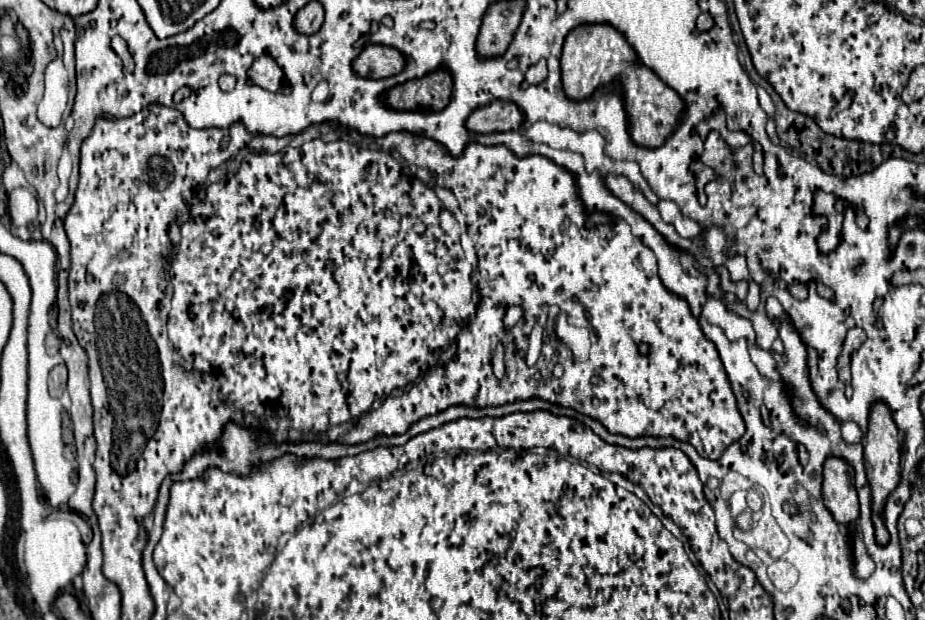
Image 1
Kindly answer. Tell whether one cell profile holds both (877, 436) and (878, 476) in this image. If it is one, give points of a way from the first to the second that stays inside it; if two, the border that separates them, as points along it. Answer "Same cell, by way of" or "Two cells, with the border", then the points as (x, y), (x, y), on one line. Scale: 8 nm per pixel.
Same cell, by way of (880, 456)

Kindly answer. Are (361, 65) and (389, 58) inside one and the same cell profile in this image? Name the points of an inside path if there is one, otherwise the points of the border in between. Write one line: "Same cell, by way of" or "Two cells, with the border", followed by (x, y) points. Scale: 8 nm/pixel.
Same cell, by way of (374, 63)

